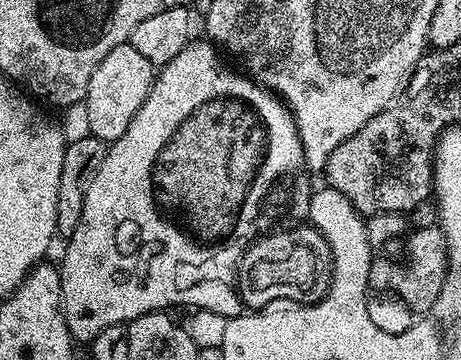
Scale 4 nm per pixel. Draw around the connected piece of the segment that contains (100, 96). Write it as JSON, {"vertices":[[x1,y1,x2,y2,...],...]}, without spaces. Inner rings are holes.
{"vertices":[[131,41,123,42,121,46,110,51,102,64,94,68,94,76,90,76,90,88,86,88,83,101,90,119,91,137,109,144,117,142,122,132,130,128,130,120,134,120,138,108,142,108,152,87,153,77,154,67,150,60,140,55]]}

